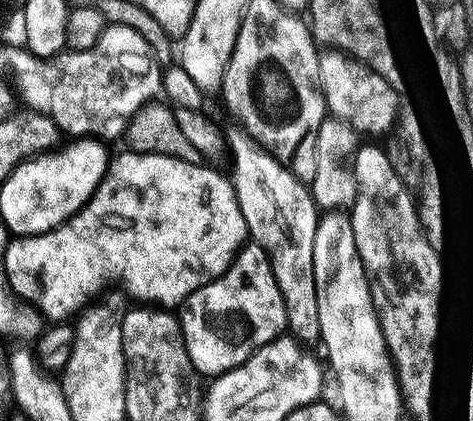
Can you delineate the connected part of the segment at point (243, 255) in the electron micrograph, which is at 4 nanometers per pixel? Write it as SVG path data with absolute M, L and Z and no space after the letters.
M245 241L224 274L184 299L178 317L188 360L195 373L197 370L207 376L224 374L242 365L259 346L275 342L285 333L286 319L284 302L266 252L258 243Z

